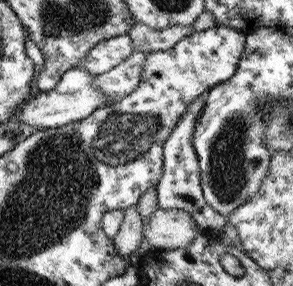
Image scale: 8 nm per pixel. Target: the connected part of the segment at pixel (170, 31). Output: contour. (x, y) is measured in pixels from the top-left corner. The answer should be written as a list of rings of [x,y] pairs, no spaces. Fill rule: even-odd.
[[[134,17],[131,21],[133,21],[133,26],[128,34],[131,36],[131,44],[135,52],[165,52],[189,35],[193,27],[193,24],[189,24],[189,26],[171,26],[167,30],[153,30]]]

